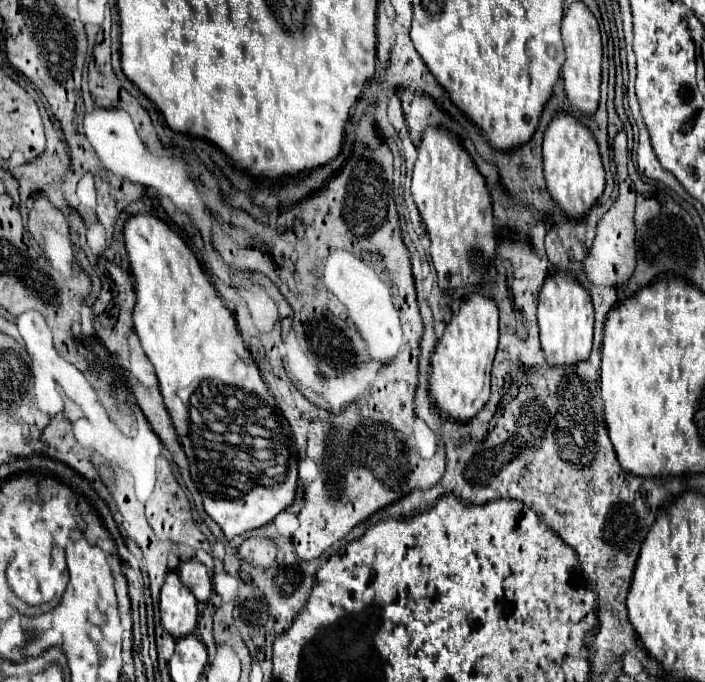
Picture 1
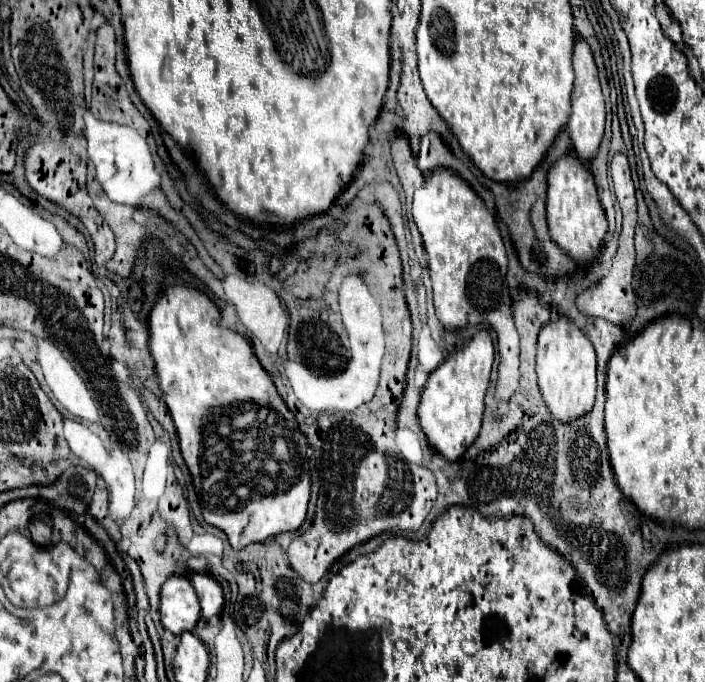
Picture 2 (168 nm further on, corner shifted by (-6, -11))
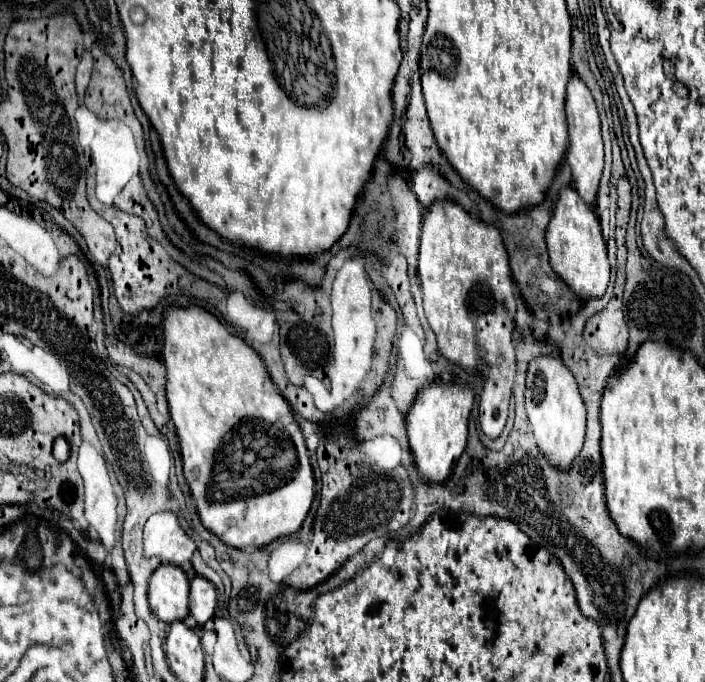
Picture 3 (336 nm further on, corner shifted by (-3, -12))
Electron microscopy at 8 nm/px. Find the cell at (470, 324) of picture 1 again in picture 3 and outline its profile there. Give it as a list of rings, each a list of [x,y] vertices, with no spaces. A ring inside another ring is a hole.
[[[433,382],[423,388],[407,412],[407,436],[423,480],[445,482],[467,444],[467,422],[475,404],[475,390],[459,382]]]

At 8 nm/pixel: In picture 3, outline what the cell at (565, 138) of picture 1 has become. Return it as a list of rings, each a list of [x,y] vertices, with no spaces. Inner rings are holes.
[[[563,186],[559,192],[551,222],[545,232],[545,242],[553,270],[573,288],[579,298],[585,300],[605,294],[609,284],[609,262],[599,218],[595,210],[585,200],[581,200],[573,186]]]

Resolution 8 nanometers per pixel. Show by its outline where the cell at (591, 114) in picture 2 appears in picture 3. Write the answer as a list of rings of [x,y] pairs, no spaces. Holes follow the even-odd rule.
[[[571,74],[569,86],[567,86],[567,102],[565,102],[565,114],[569,124],[569,148],[567,148],[567,160],[573,172],[573,186],[581,194],[581,198],[589,204],[595,202],[601,170],[603,170],[603,140],[601,140],[601,120],[597,112],[597,104],[593,100],[591,90],[581,80],[579,74]]]

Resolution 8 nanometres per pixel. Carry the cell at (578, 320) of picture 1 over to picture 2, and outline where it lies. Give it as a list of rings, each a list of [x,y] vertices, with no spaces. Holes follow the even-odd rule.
[[[562,315],[550,321],[538,335],[536,377],[546,409],[560,423],[572,423],[592,411],[596,395],[596,351],[590,339]]]

